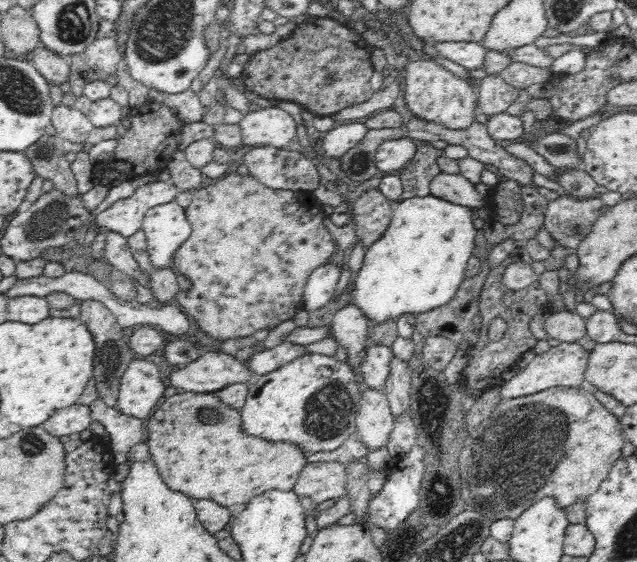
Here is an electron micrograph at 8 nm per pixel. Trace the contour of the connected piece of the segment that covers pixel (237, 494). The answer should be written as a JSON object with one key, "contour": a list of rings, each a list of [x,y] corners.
{"contour":[[[215,392],[177,393],[158,405],[154,415],[148,417],[149,459],[156,465],[160,477],[172,491],[186,493],[194,499],[212,499],[222,507],[236,503],[248,503],[252,497],[268,490],[290,491],[296,485],[298,476],[308,463],[307,456],[294,444],[268,442],[248,437],[240,427],[240,411],[220,402]]]}

